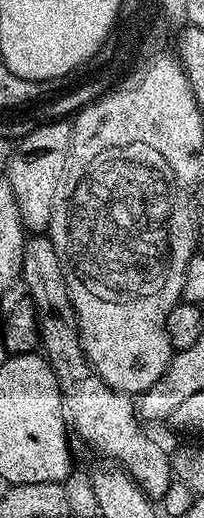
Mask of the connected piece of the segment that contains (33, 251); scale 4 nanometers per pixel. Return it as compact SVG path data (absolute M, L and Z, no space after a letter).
M32 234L25 239L22 258L20 259L20 275L22 285L27 297L36 308L36 326L40 330L39 347L42 355L54 370L56 381L60 387L60 397L62 398L62 410L64 419L70 425L71 431L76 432L92 448L97 448L104 456L109 456L109 461L118 462L119 467L131 476L149 498L162 498L166 494L168 487L172 485L172 461L169 453L163 452L150 437L144 433L145 425L142 423L137 405L133 397L126 392L116 392L103 380L92 368L92 364L86 358L84 347L80 341L80 327L76 311L72 305L72 295L68 289L68 283L62 270L62 262L58 258L58 250L54 250L52 237L48 234Z

